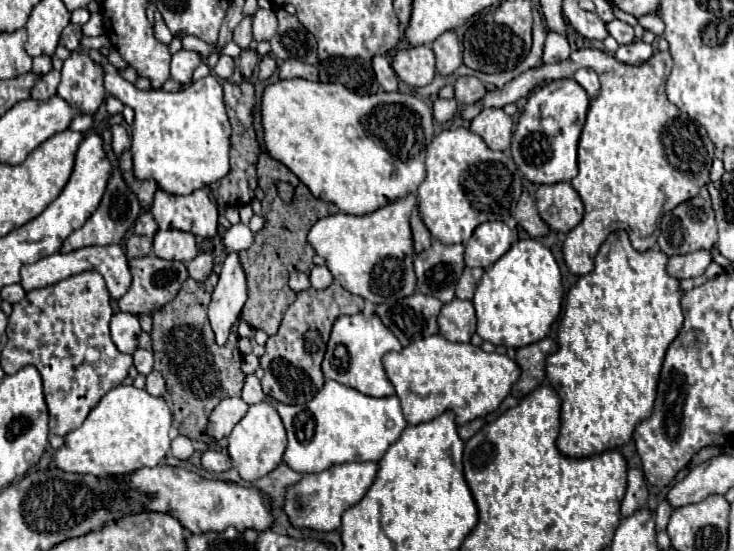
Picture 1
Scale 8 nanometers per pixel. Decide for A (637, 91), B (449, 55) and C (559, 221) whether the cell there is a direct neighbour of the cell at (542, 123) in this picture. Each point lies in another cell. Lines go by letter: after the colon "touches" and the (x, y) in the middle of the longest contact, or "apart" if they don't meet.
A: touches (579, 138)
B: apart
C: touches (552, 183)

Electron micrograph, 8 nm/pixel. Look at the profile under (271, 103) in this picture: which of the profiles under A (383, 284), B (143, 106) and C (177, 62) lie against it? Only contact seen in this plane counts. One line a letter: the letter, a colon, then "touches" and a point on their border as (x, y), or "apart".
A: touches (377, 208)
B: apart
C: apart

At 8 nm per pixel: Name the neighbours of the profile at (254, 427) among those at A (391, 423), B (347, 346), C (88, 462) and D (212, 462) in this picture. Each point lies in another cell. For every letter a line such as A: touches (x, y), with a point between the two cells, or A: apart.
A: touches (284, 427)
B: apart
C: apart
D: touches (230, 458)

